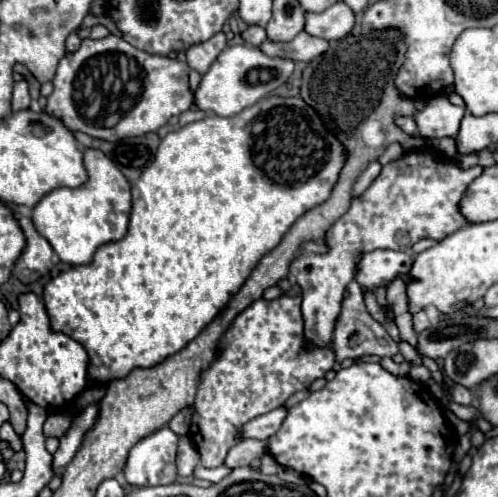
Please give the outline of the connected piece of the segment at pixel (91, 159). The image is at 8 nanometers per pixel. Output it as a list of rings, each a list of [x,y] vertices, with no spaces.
[[[98,149],[84,151],[84,165],[88,171],[88,183],[78,189],[60,187],[50,191],[36,207],[32,215],[32,223],[36,231],[48,239],[60,261],[68,265],[88,265],[94,257],[94,251],[110,241],[118,241],[128,231],[132,195],[130,183],[110,163],[110,159]]]

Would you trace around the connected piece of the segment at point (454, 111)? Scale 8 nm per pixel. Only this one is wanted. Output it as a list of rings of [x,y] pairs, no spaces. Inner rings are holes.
[[[434,97],[416,115],[418,135],[424,139],[456,137],[464,115],[466,115],[466,107],[452,105],[448,97]]]

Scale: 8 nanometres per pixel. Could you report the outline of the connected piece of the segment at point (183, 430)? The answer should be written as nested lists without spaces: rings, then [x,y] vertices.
[[[186,407],[184,411],[180,411],[178,415],[174,415],[168,423],[168,427],[178,433],[178,435],[186,435],[188,427],[190,427],[190,417],[192,417],[192,407]]]

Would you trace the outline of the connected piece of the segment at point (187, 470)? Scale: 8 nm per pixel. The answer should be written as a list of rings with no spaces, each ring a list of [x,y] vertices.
[[[182,437],[178,443],[178,458],[176,458],[176,465],[178,474],[182,477],[190,477],[194,467],[198,465],[198,451],[192,445],[192,441],[188,437]]]

